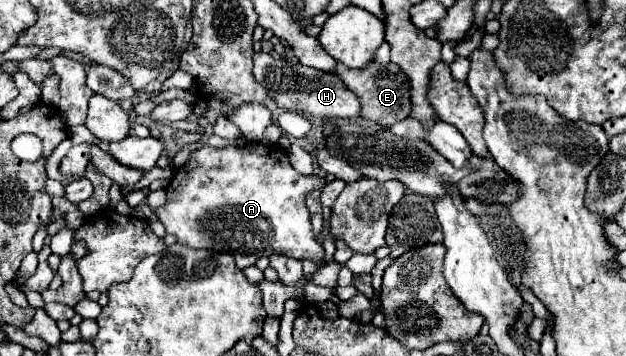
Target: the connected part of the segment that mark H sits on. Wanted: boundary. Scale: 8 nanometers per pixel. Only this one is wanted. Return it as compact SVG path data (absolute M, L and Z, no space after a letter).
M255 53L253 55L255 67L253 75L257 81L267 89L269 97L277 103L279 109L283 111L297 111L303 115L313 115L319 119L357 119L361 115L361 101L359 97L343 83L343 79L335 73L327 73L321 69L309 69L301 63L289 65L279 61L277 57L269 53Z

